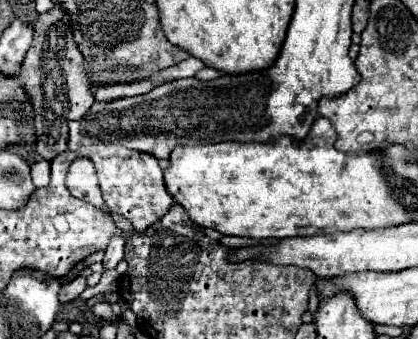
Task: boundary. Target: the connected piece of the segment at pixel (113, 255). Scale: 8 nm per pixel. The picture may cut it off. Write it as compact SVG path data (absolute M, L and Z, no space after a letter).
M121 235L111 237L111 241L105 249L105 259L103 259L105 269L113 269L123 259L123 245L125 245L125 239Z

